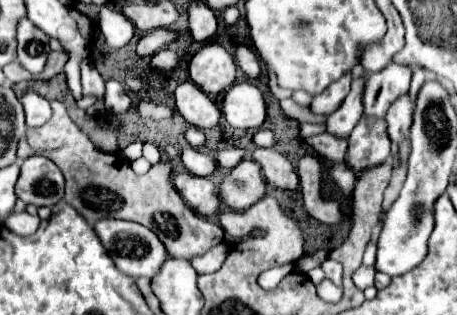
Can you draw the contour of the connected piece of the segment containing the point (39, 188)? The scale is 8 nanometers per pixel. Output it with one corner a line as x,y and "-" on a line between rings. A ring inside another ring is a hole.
31,156
21,164
17,196
25,204
53,206
63,198
65,178
61,170
43,156

